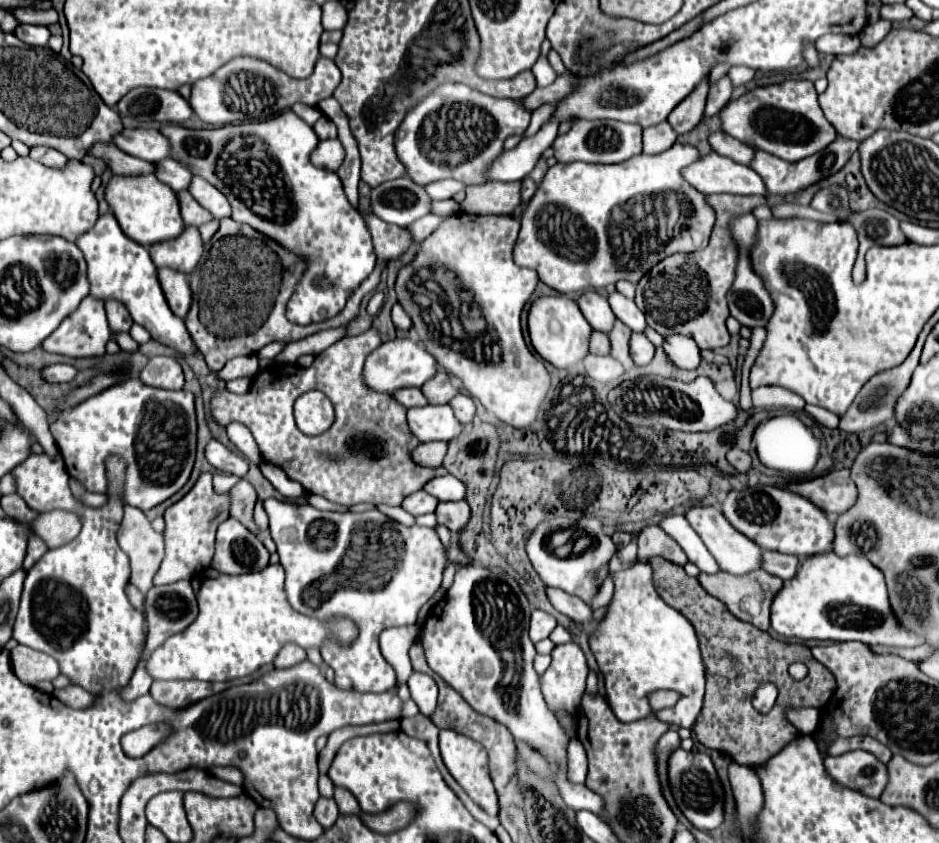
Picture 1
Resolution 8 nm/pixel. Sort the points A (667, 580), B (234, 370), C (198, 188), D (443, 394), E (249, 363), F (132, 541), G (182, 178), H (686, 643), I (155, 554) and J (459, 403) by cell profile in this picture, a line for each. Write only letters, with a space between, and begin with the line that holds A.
A
B E
C
D
F I
G
H
J

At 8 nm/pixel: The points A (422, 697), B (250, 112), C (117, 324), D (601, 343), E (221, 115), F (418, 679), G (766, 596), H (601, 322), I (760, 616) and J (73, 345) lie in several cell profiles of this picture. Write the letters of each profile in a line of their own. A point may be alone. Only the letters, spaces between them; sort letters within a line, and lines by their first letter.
A F
B E
C
D
G I
H
J

